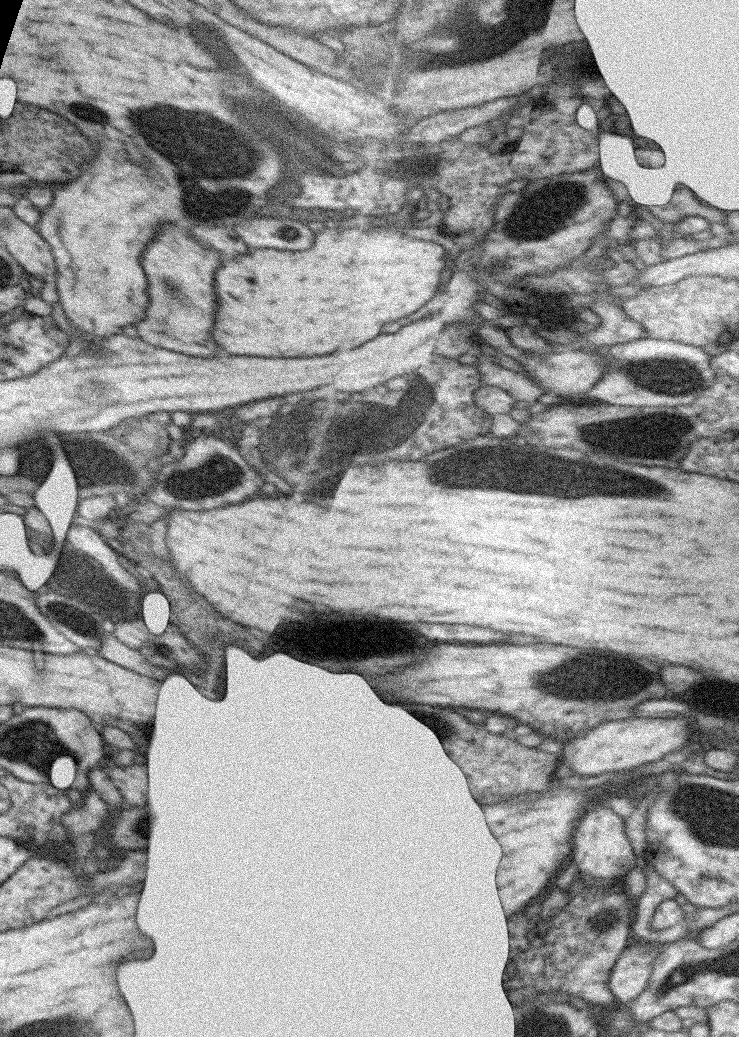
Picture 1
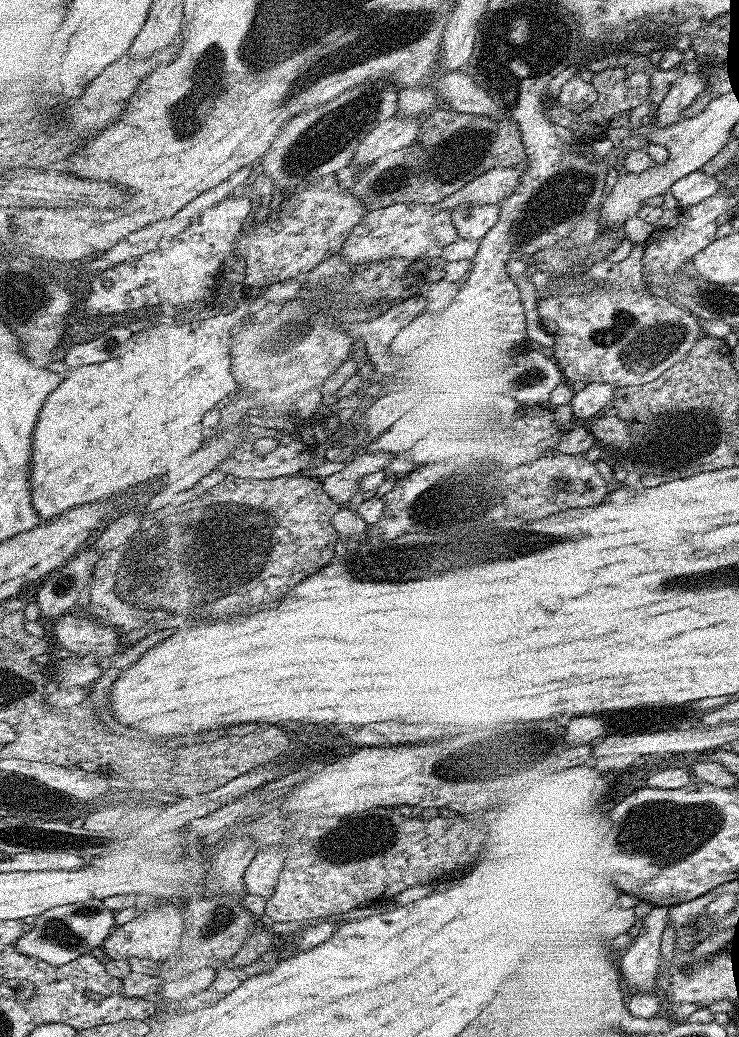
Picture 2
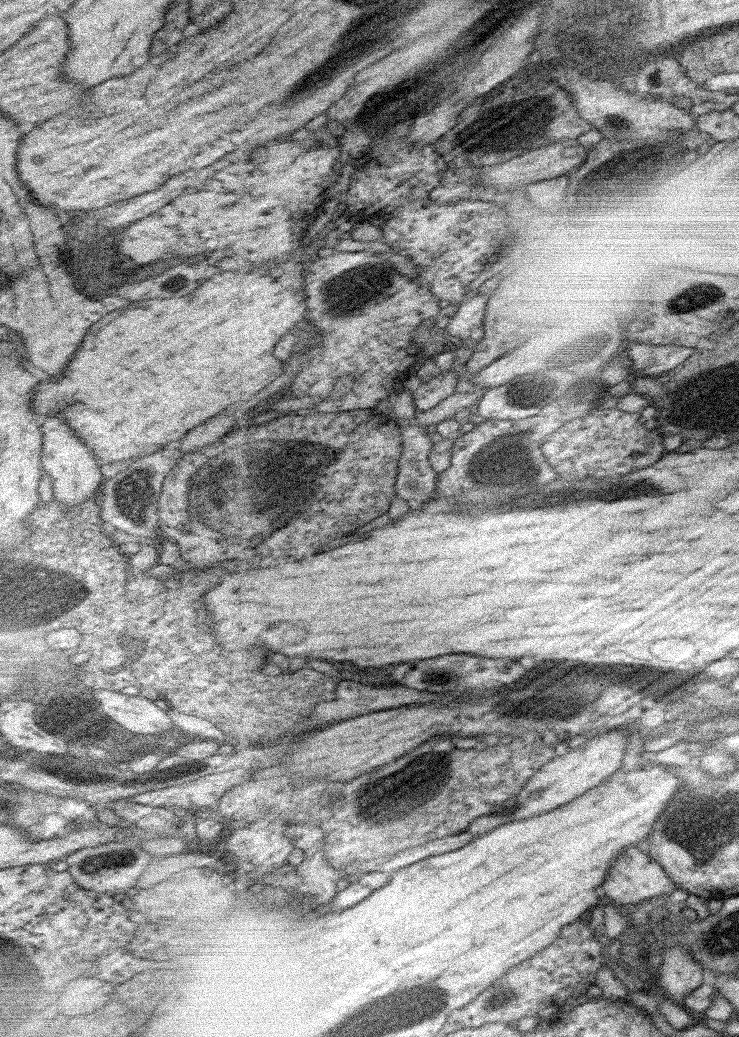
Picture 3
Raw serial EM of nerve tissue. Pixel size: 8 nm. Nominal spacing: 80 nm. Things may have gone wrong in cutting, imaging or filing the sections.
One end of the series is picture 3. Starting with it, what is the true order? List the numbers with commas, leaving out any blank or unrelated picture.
3, 2, 1

